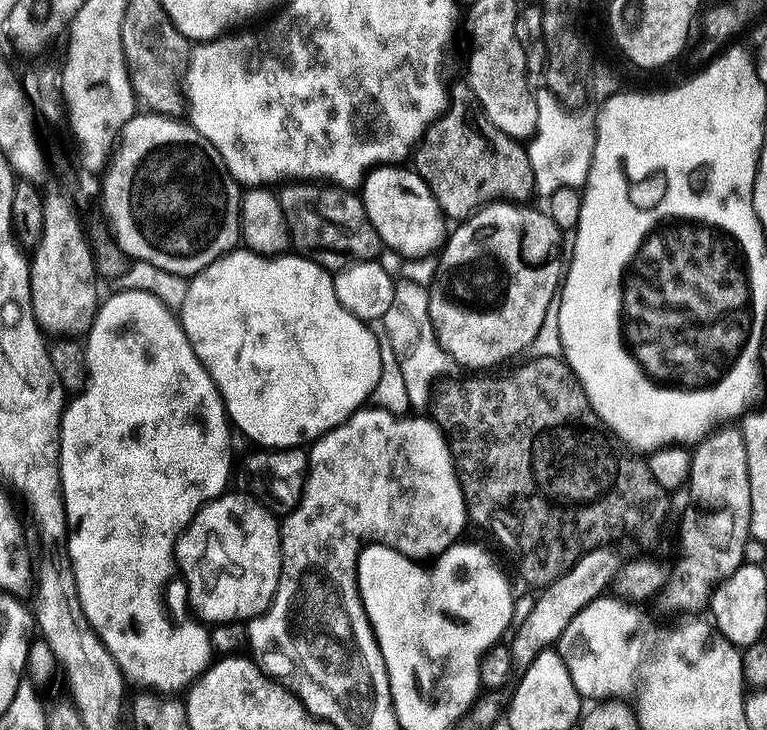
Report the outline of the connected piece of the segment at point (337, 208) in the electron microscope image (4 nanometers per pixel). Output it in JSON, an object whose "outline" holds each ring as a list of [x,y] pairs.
{"outline":[[[288,182],[279,189],[278,195],[282,214],[286,214],[291,247],[307,260],[313,260],[329,270],[339,270],[348,264],[374,260],[381,255],[379,252],[382,252],[382,245],[378,230],[374,230],[366,214],[363,199],[355,191],[329,186],[324,182]]]}

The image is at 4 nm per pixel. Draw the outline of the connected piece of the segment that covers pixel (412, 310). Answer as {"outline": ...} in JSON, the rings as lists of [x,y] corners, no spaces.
{"outline":[[[399,279],[395,286],[394,299],[380,323],[389,335],[390,346],[393,347],[394,356],[398,360],[399,370],[402,372],[402,379],[405,380],[406,394],[409,395],[411,409],[422,412],[431,403],[433,384],[440,378],[451,377],[459,369],[459,364],[450,354],[446,354],[444,348],[436,338],[436,331],[429,318],[429,298],[427,287],[418,285],[406,279]]]}

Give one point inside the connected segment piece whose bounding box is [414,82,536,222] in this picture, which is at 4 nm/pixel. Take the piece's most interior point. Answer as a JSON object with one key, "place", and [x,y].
{"place":[467,162]}

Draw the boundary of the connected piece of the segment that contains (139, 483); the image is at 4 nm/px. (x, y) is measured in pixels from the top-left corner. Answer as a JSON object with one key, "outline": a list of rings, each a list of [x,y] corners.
{"outline":[[[116,292],[97,307],[92,329],[86,333],[84,357],[88,363],[88,378],[83,388],[67,401],[64,417],[60,419],[60,481],[68,519],[68,557],[72,559],[74,578],[78,586],[78,598],[90,626],[98,634],[100,641],[110,650],[114,662],[122,670],[129,685],[137,684],[137,689],[151,690],[161,694],[180,694],[192,687],[197,678],[213,663],[212,638],[203,623],[184,624],[179,628],[168,617],[164,609],[164,587],[172,572],[174,576],[174,553],[176,540],[186,525],[194,519],[196,511],[203,504],[223,496],[229,487],[228,475],[233,475],[232,436],[228,414],[220,391],[214,386],[210,374],[194,354],[192,344],[186,338],[184,327],[180,325],[177,313],[172,312],[152,292]]]}

